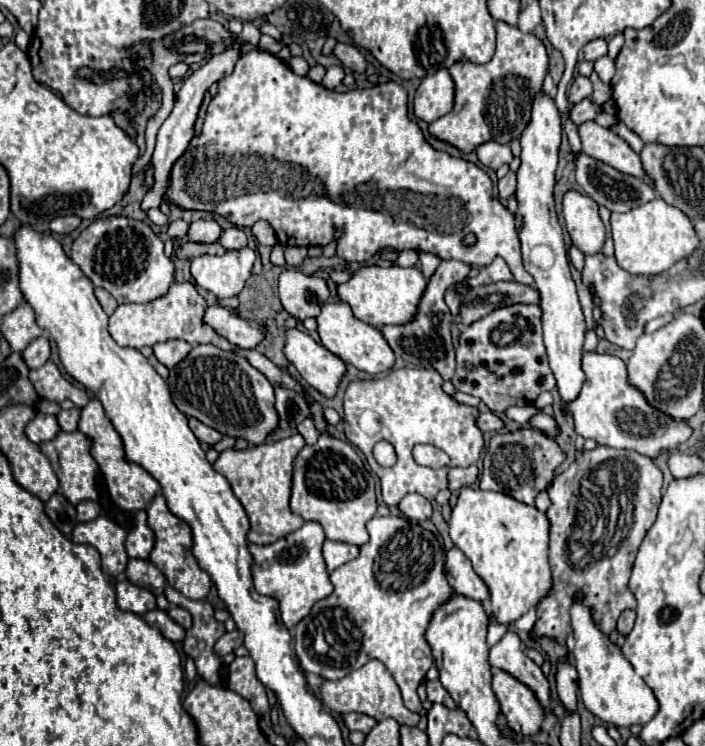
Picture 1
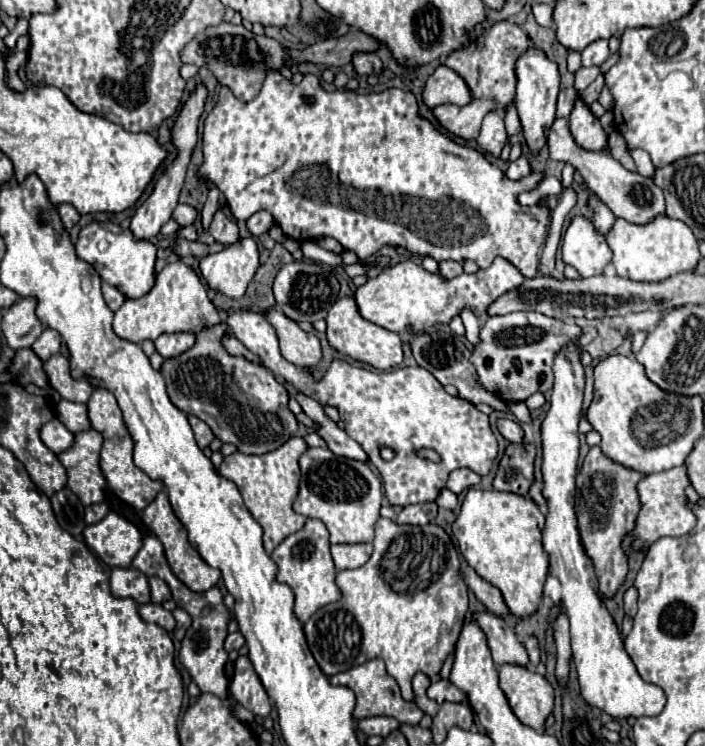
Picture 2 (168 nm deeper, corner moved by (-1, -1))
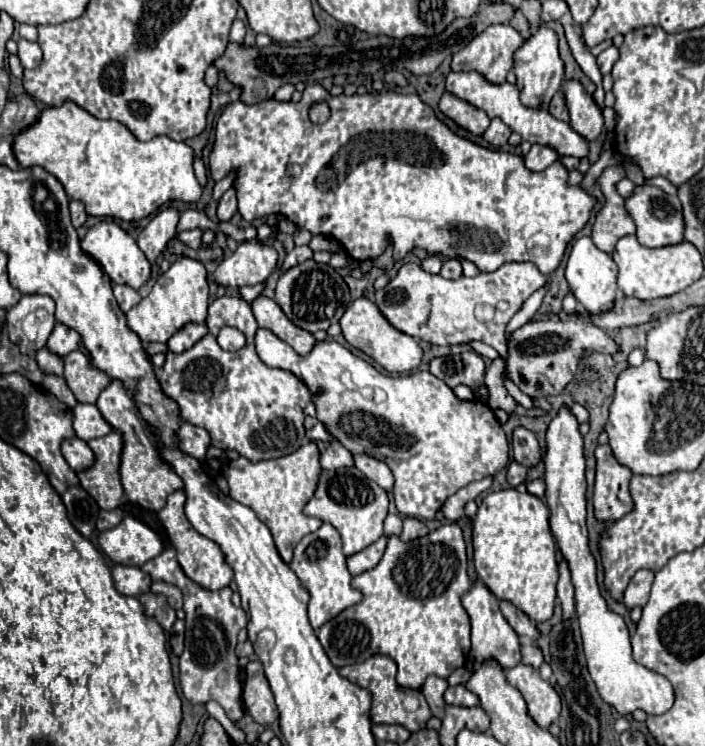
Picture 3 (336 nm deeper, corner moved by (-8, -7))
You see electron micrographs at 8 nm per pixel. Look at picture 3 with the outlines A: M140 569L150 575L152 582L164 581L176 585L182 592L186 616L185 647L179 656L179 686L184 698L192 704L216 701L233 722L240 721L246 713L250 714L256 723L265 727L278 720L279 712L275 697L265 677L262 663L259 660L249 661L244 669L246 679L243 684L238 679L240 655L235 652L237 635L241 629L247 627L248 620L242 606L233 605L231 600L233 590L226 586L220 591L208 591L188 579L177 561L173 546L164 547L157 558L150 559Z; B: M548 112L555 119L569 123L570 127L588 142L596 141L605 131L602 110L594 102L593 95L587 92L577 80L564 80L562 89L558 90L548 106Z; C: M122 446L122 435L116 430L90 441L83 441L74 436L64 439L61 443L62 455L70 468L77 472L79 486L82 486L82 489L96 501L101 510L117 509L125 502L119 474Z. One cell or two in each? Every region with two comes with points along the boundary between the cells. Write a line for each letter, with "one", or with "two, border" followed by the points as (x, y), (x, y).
A: two, border (243, 684), (241, 698), (242, 706), (246, 712)
B: two, border (562, 89), (566, 106), (569, 122)
C: two, border (87, 441), (87, 446), (93, 452), (92, 463), (76, 471)

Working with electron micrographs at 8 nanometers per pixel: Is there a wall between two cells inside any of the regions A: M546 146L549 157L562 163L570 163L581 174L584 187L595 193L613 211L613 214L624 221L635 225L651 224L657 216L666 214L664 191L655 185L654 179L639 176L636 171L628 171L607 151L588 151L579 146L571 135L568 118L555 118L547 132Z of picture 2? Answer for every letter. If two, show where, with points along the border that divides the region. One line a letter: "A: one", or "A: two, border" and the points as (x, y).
A: one

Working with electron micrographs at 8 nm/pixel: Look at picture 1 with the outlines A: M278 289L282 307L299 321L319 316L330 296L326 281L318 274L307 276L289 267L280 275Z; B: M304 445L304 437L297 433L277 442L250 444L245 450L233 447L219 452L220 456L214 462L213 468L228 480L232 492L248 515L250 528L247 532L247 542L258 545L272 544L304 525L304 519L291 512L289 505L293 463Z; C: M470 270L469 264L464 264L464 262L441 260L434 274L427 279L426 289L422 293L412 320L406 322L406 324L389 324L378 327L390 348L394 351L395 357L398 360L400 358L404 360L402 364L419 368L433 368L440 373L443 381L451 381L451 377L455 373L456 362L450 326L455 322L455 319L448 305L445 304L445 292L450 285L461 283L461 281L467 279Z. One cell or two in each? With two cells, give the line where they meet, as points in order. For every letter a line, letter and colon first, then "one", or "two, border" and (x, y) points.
A: one
B: one
C: one

